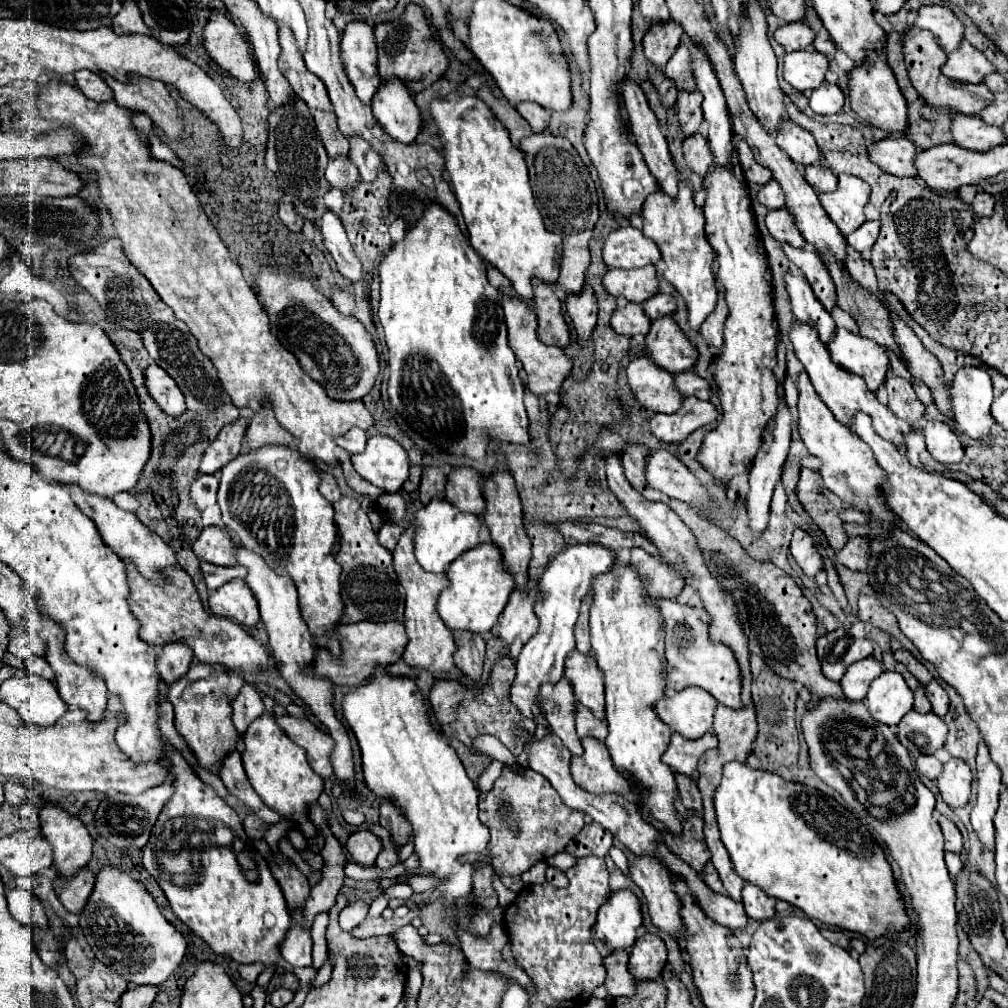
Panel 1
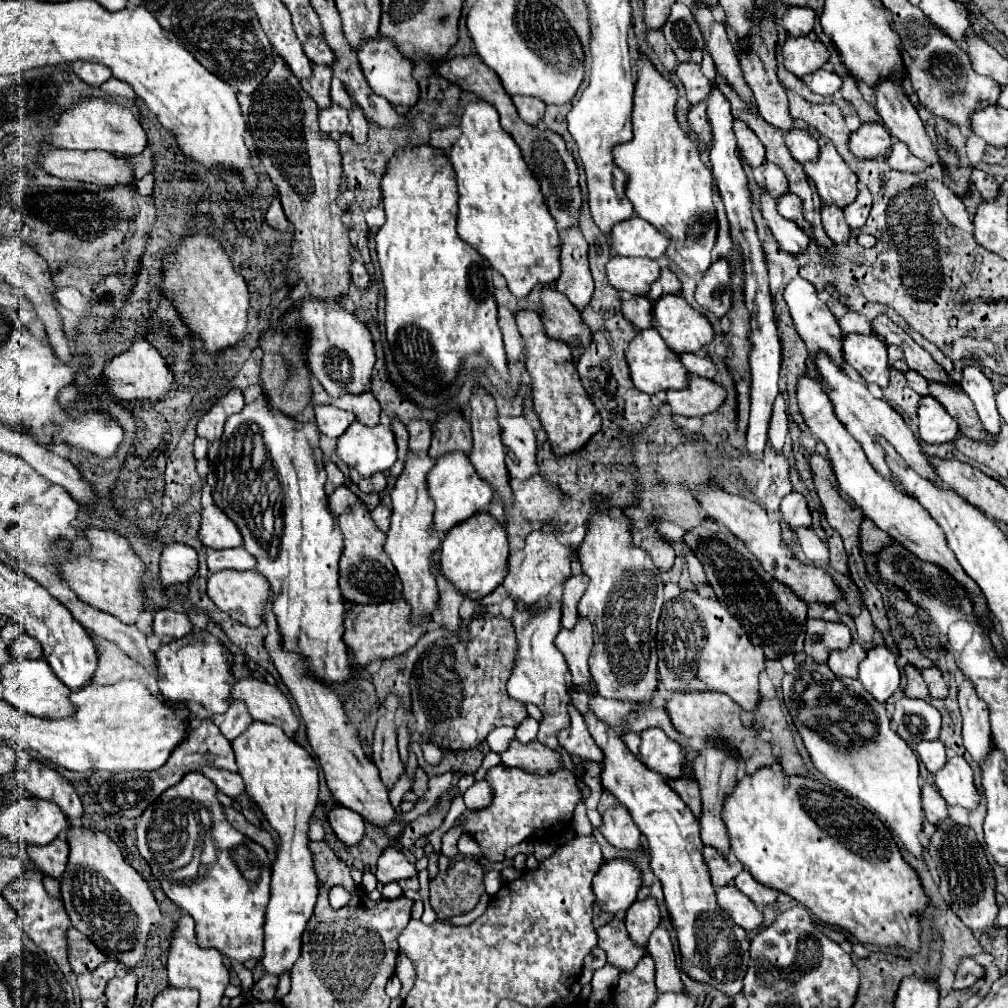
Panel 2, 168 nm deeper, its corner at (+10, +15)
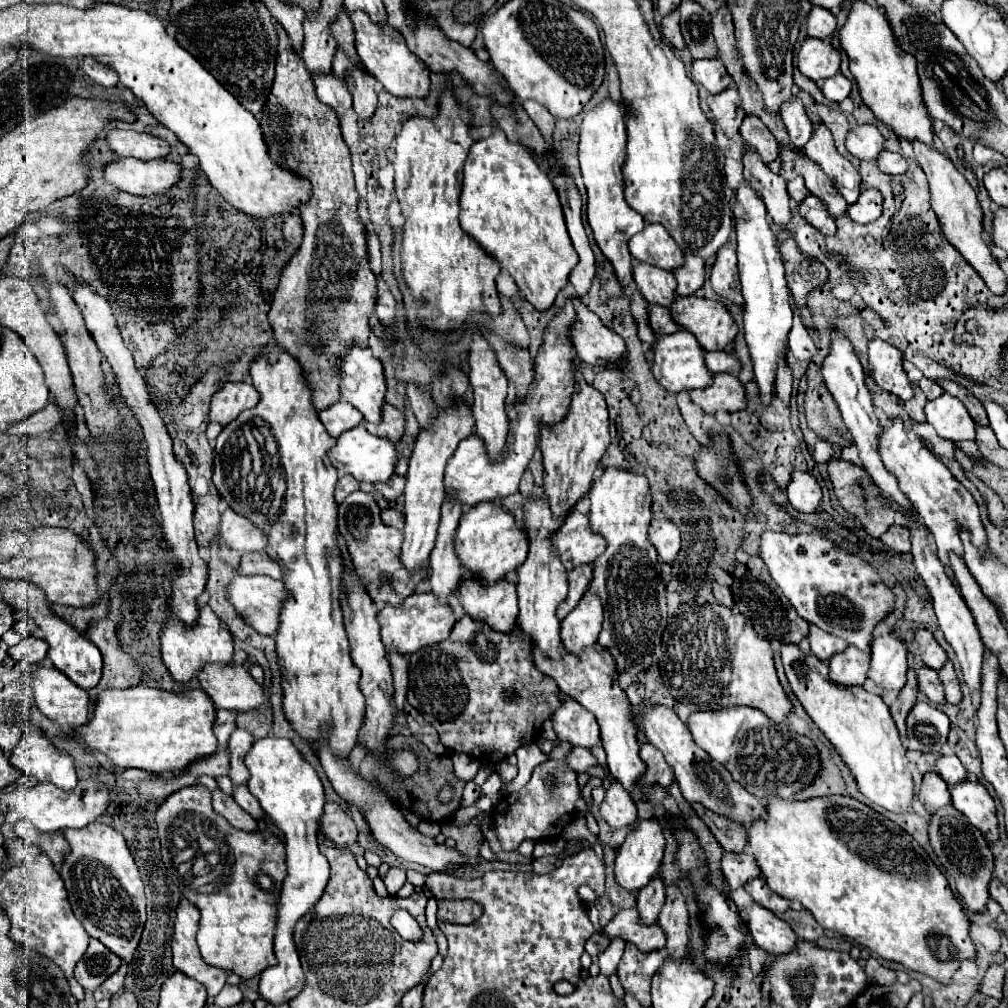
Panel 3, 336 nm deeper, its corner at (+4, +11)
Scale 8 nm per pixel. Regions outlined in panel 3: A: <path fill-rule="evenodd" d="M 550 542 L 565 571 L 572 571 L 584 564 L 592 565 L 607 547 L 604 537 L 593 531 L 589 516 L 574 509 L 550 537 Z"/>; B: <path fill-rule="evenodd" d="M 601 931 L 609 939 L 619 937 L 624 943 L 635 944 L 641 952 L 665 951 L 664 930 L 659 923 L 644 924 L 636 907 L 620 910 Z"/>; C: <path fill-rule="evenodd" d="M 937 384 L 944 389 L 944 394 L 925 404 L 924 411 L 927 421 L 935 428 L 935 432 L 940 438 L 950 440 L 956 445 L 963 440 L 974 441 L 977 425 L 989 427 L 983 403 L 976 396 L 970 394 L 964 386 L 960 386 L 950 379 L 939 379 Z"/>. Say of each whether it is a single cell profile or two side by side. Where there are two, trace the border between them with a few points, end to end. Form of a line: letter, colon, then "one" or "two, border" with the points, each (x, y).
A: one
B: one
C: two, border (944, 392), (951, 393), (965, 407), (969, 416), (977, 424)

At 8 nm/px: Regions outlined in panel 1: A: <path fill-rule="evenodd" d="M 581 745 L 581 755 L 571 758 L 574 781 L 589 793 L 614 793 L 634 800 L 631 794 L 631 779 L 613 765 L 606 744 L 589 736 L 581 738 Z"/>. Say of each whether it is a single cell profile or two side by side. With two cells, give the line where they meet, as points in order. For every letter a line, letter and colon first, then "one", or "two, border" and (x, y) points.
A: one

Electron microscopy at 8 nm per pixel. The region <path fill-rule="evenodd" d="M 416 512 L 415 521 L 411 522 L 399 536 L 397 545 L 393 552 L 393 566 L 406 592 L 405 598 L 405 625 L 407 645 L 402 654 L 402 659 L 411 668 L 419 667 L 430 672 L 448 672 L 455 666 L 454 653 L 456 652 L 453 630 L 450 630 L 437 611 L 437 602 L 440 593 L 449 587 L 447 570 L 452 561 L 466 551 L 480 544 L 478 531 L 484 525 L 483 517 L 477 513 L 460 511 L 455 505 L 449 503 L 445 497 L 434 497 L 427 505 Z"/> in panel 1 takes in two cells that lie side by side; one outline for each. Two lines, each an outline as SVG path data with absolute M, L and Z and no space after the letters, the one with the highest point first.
M434 497L432 501L423 506L416 512L414 521L417 526L414 536L416 559L426 571L447 572L454 559L480 544L478 531L485 524L483 517L477 513L460 511L445 497Z
M411 522L399 536L393 552L393 566L406 592L405 598L405 625L407 645L402 659L411 668L419 667L430 672L448 672L455 666L454 653L456 652L453 630L450 630L437 611L437 602L440 593L449 587L447 572L432 573L422 568L414 552L414 536L417 526Z

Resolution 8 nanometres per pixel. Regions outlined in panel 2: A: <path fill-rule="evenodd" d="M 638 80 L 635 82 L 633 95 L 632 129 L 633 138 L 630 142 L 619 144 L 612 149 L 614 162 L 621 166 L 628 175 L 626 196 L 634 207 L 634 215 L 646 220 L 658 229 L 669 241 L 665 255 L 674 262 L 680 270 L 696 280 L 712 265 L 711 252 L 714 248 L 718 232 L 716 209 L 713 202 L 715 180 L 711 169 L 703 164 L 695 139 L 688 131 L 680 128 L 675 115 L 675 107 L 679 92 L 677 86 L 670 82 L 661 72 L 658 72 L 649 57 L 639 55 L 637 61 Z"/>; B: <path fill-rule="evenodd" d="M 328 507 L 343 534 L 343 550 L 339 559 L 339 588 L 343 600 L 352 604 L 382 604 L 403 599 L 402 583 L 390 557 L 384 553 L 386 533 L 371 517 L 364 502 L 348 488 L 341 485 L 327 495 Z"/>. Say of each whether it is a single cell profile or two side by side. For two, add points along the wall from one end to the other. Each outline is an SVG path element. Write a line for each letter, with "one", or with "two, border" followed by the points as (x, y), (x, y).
A: one
B: one

